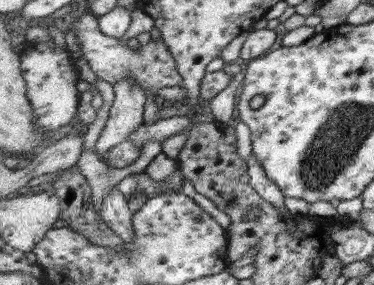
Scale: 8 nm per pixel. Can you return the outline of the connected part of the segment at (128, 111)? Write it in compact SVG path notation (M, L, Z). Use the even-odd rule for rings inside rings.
M129 77L116 82L114 91L116 92L116 99L110 117L95 144L95 151L102 158L101 162L109 170L115 170L115 167L111 167L109 161L104 160L104 154L113 148L113 145L127 141L143 124L145 104L147 104L147 96L142 86Z

